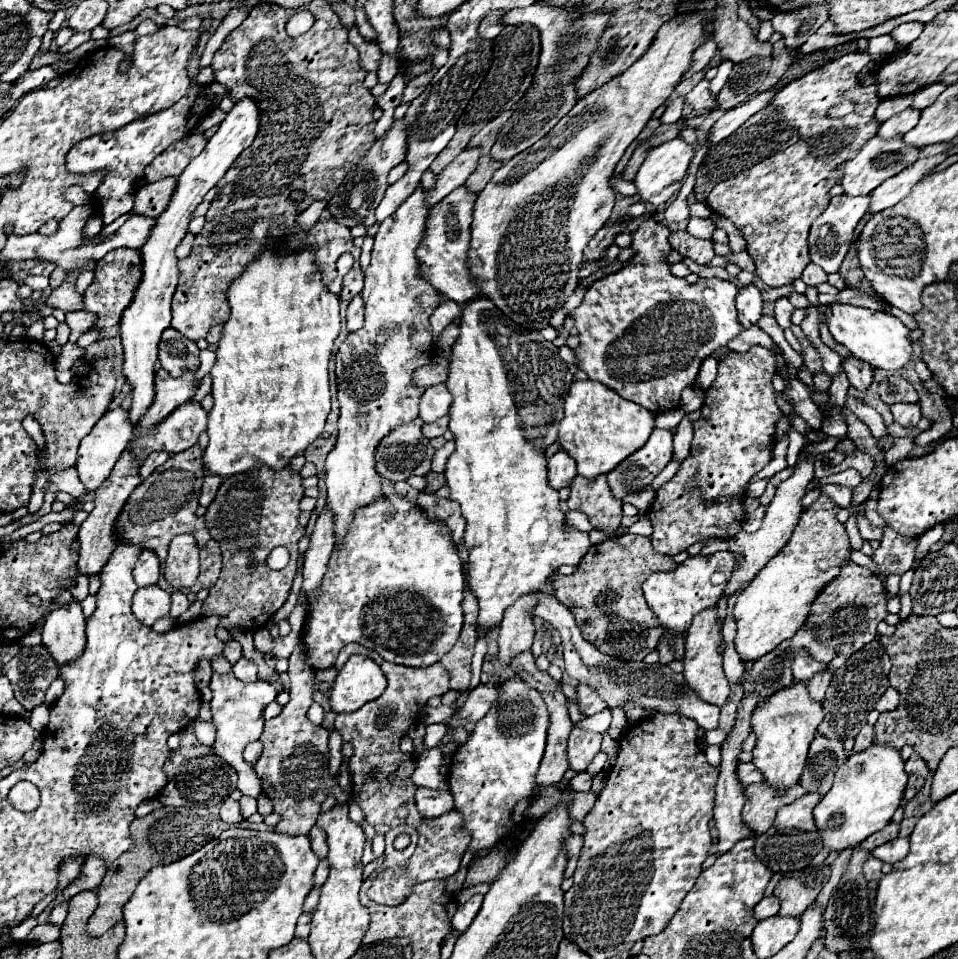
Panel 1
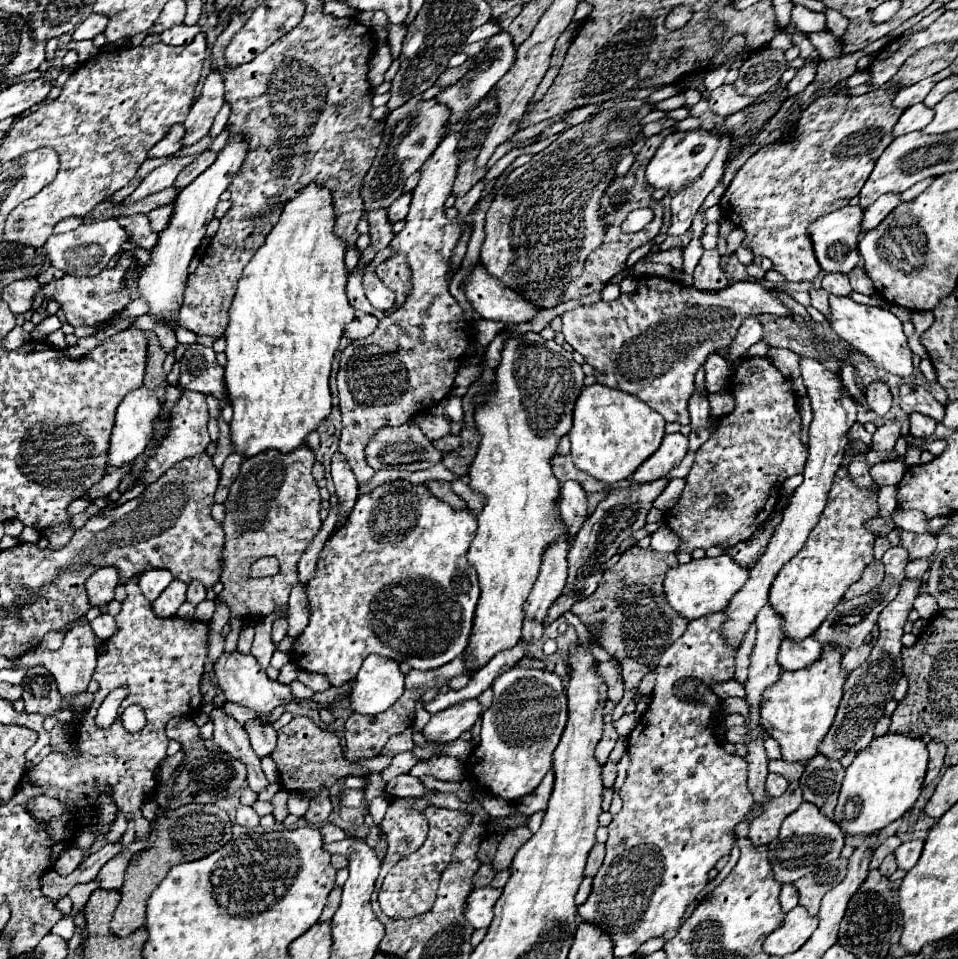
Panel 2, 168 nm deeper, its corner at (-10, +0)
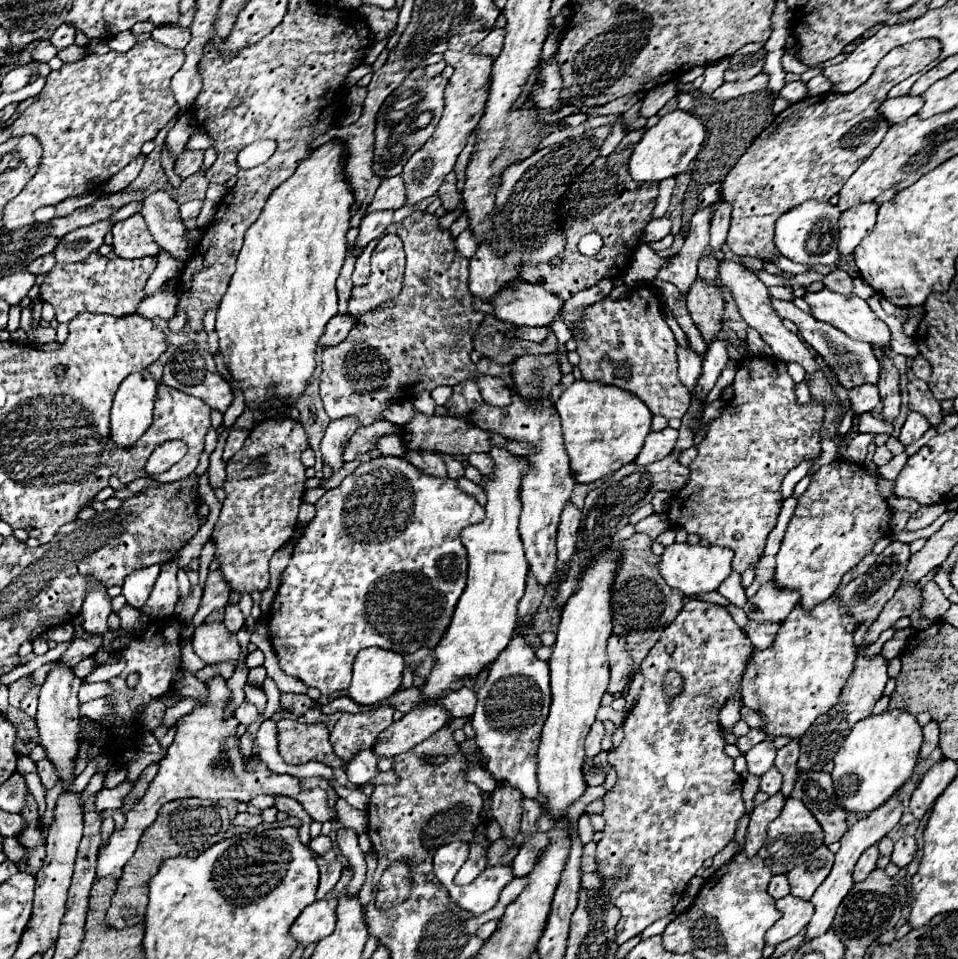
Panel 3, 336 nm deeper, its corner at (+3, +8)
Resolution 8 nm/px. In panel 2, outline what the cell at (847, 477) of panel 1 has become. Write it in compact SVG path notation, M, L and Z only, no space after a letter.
M890 460L880 462L870 468L870 476L878 486L896 486L906 472L906 466L902 460Z

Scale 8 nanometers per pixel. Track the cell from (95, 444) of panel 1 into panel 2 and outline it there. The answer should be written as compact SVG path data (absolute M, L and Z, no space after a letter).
M138 388L134 392L130 392L118 406L116 410L116 422L112 428L112 436L110 436L110 448L108 448L108 470L114 468L122 468L126 464L130 464L148 444L150 436L152 436L152 420L158 416L160 410L160 402L154 396L152 390L148 388Z

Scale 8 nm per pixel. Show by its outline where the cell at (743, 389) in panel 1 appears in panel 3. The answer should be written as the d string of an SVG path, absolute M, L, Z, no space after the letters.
M777 358L743 360L735 374L733 390L733 400L723 408L721 416L709 424L705 440L697 446L697 456L689 464L691 478L685 488L673 494L667 516L671 524L685 528L689 534L695 532L701 538L707 538L709 544L729 546L737 556L733 572L743 574L763 558L767 536L775 528L783 506L781 482L785 474L803 460L811 460L821 454L819 430L823 426L825 406L817 404L817 400L799 404L795 396L795 382L787 372L787 364Z

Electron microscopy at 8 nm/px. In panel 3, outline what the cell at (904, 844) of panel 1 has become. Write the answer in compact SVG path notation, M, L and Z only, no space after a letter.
M907 836L907 838L901 838L895 842L895 850L893 850L893 856L891 856L891 862L897 864L899 868L905 868L917 854L917 844L915 844L915 838L913 836Z

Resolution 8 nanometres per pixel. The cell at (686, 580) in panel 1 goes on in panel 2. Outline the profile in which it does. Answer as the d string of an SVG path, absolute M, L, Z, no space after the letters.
M718 556L718 558L700 558L690 560L688 564L680 564L666 572L664 578L664 592L670 606L678 612L678 616L686 620L696 620L714 612L722 612L734 592L742 588L742 584L748 580L748 570L742 568L734 558L730 556Z

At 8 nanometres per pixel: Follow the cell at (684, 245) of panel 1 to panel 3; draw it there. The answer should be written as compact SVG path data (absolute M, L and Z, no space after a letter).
M695 280L687 296L687 310L693 318L693 324L699 328L703 340L711 344L721 332L721 324L723 324L721 288Z

